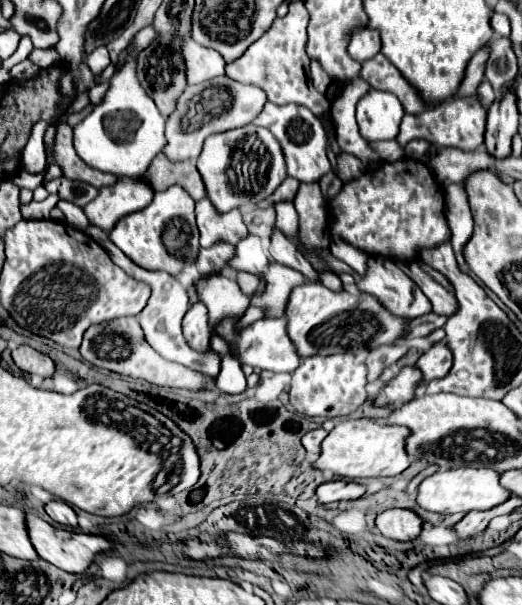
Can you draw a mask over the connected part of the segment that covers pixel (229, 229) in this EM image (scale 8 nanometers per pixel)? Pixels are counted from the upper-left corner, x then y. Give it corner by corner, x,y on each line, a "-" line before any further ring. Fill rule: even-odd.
201,199
197,201
195,215
201,233
201,247
211,247
217,241
227,241
237,245
243,237
247,237
247,227
237,209
221,215
215,211
209,199

